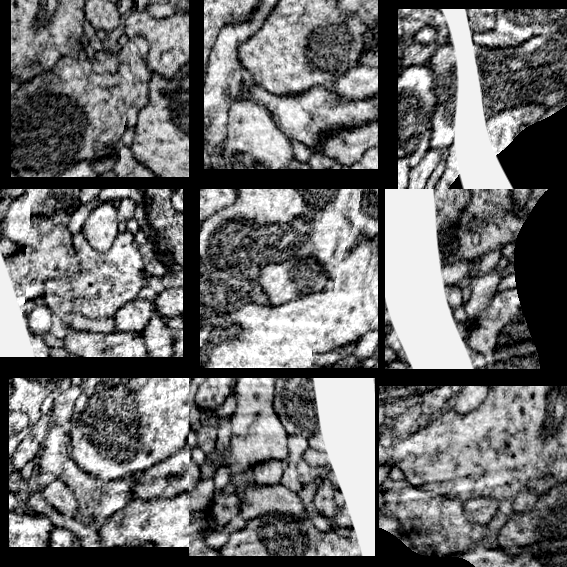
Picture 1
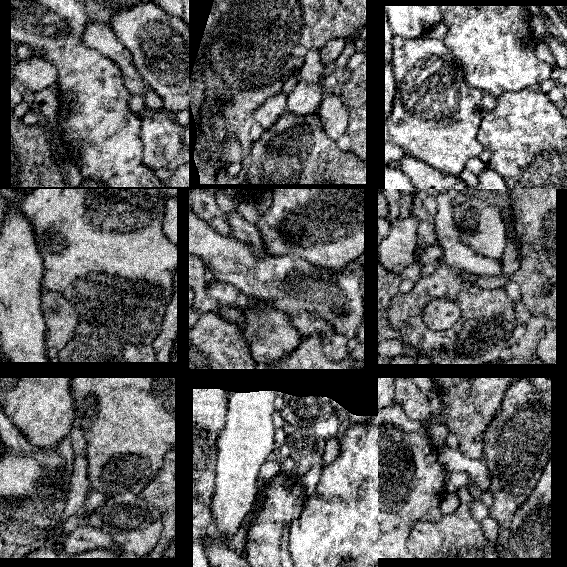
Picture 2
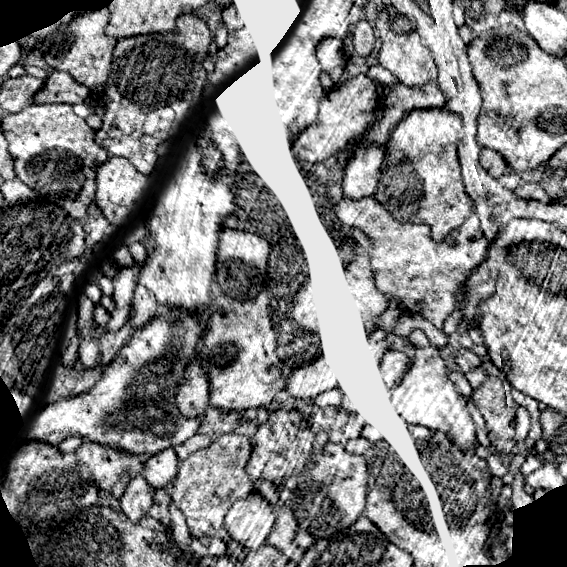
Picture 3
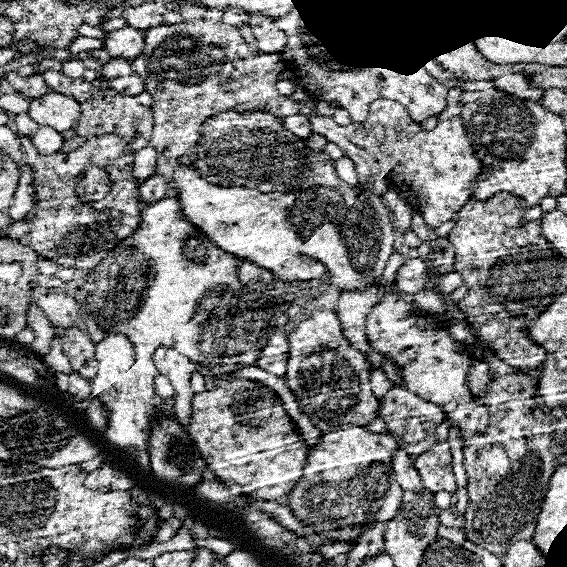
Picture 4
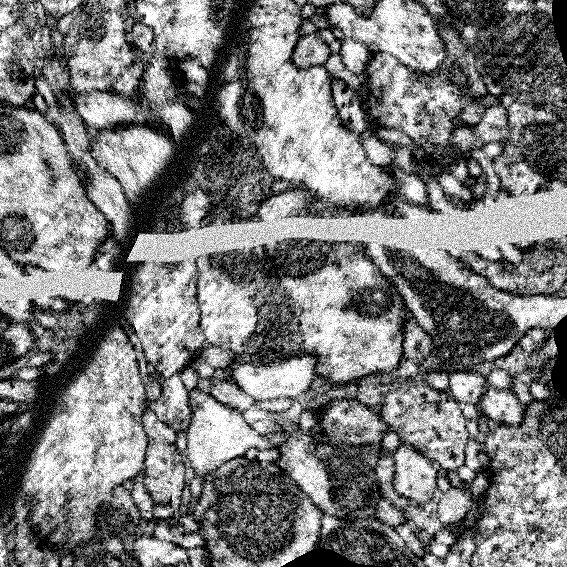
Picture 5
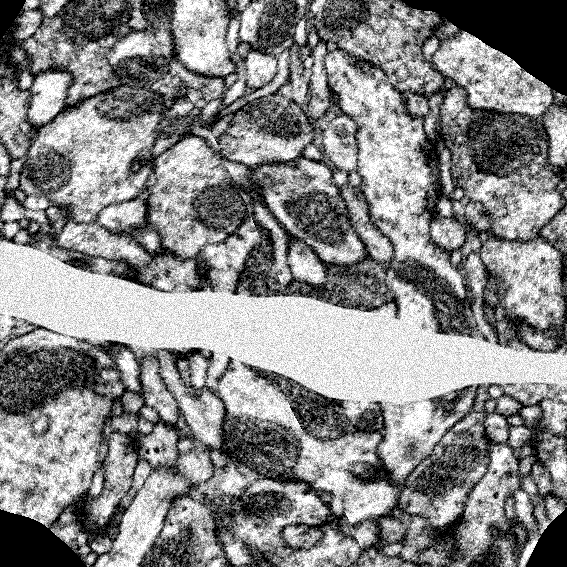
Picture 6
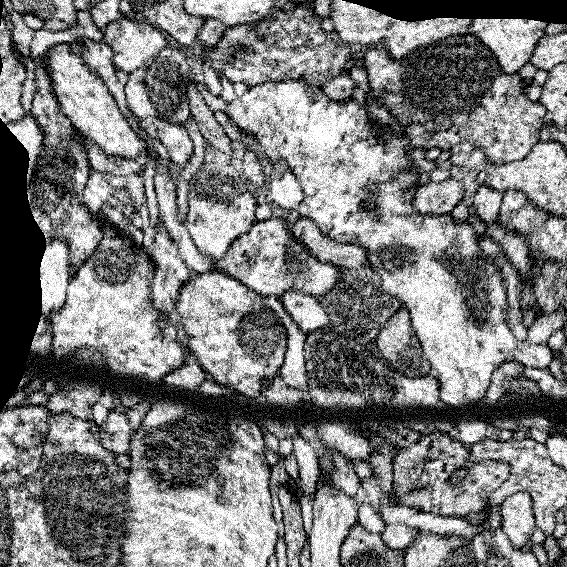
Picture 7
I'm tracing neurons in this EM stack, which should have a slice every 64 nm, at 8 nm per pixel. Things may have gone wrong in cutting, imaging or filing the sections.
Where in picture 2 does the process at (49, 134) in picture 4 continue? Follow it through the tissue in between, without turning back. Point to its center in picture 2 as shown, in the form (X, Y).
(432, 252)

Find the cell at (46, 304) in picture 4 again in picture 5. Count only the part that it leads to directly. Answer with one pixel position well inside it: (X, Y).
(224, 391)

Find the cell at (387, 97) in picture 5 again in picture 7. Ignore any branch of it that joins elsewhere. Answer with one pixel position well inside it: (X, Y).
(560, 237)

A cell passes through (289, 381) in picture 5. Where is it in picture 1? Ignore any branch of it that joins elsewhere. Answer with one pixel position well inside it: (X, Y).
(256, 499)

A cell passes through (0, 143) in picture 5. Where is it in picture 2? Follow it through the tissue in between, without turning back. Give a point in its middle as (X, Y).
(132, 409)

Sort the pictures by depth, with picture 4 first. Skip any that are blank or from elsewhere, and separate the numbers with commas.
4, 2, 6, 7, 1, 3, 5

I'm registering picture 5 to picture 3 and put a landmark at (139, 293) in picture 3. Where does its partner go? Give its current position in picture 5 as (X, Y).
(423, 185)

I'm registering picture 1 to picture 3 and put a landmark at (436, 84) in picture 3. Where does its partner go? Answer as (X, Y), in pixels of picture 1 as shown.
(238, 95)

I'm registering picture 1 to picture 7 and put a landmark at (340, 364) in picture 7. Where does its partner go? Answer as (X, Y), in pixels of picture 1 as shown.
(241, 236)

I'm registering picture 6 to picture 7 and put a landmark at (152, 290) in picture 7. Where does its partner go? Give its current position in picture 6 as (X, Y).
(146, 133)

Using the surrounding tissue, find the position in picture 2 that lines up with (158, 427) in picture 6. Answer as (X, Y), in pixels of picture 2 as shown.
(216, 195)

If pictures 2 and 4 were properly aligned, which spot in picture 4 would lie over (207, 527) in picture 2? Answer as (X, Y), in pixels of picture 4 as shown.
(22, 303)

